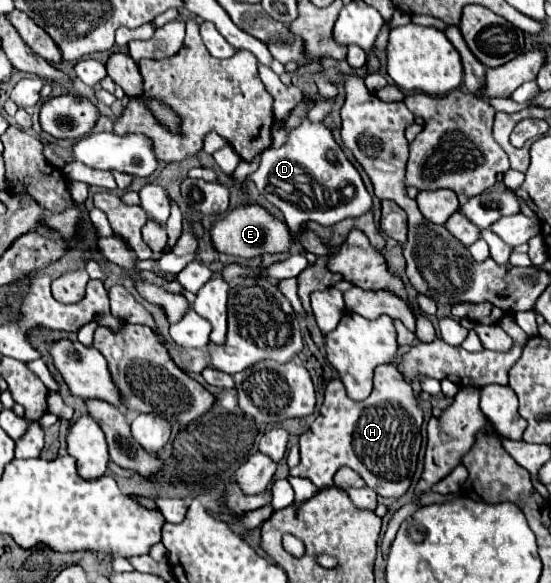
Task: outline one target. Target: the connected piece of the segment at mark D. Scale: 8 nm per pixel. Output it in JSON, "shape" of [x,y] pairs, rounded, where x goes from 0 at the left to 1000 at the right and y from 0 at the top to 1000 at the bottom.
{"shape":[[[559,204],[526,225],[519,249],[475,262],[475,280],[454,307],[465,314],[468,328],[515,365],[530,400],[555,379],[606,386],[624,376],[653,372],[675,358],[675,338],[653,297],[603,238],[599,221],[584,211],[563,211]]]}

